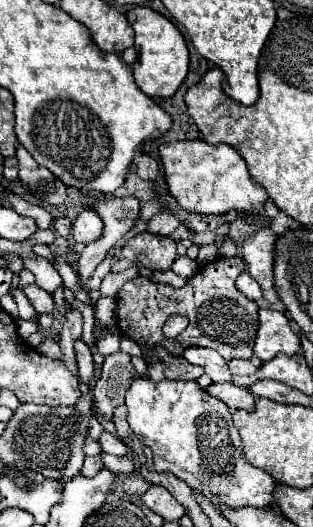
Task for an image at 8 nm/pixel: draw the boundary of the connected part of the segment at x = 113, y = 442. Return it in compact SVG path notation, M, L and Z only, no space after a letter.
M103 432L99 438L99 444L101 444L103 452L107 452L107 454L113 454L113 456L125 456L127 454L127 446L111 432Z

